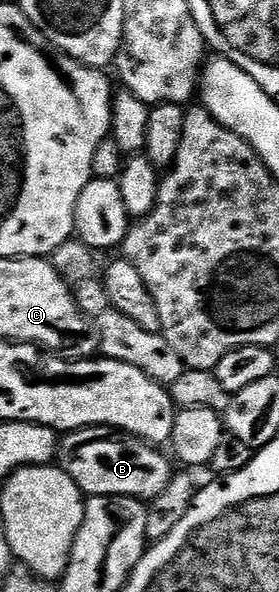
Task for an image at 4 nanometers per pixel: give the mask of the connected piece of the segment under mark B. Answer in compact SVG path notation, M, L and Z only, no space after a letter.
M136 437L126 438L126 443L120 443L117 439L93 439L90 443L81 443L73 452L62 450L59 455L61 470L69 472L71 481L80 489L81 494L88 497L91 495L126 495L128 499L151 501L163 493L175 474L174 464L170 456L164 455L164 450L150 445Z

